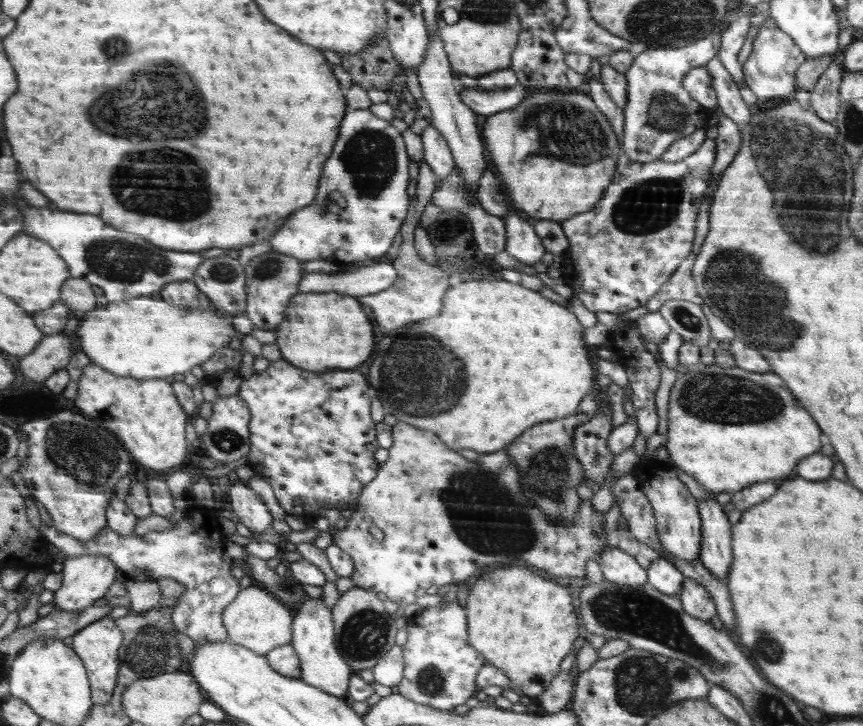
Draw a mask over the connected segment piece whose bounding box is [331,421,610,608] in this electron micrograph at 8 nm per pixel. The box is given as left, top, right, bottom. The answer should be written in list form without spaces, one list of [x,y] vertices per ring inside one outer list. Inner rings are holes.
[[[400,421],[391,429],[393,444],[388,449],[388,459],[382,463],[374,480],[361,491],[361,498],[351,517],[344,520],[331,536],[333,544],[342,548],[354,562],[354,573],[350,573],[349,577],[356,587],[370,589],[376,594],[382,592],[388,600],[405,608],[416,602],[417,589],[446,586],[462,582],[472,575],[480,575],[485,572],[482,562],[488,560],[494,562],[494,567],[488,568],[490,571],[524,564],[532,566],[540,574],[546,572],[544,576],[547,578],[568,580],[572,576],[584,576],[586,560],[590,560],[592,554],[601,555],[610,548],[602,516],[594,514],[590,500],[582,499],[581,508],[578,508],[577,516],[568,527],[550,522],[542,509],[529,503],[531,497],[526,498],[528,495],[522,494],[518,468],[506,450],[482,454],[478,460],[466,460],[429,430]],[[370,526],[379,527],[384,539],[378,541],[372,537]],[[490,552],[512,552],[504,556],[514,562],[498,562]]]

